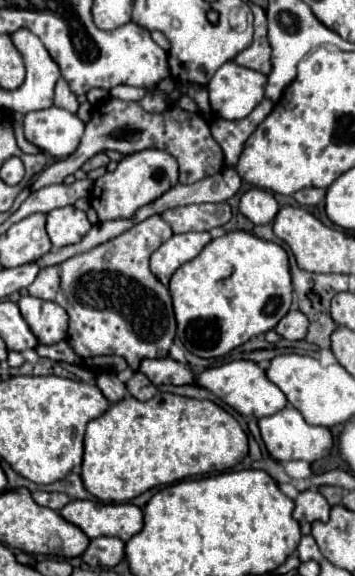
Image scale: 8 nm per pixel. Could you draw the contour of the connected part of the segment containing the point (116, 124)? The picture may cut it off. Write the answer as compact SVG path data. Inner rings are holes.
M107 99L107 101L103 101L103 107L101 107L101 103L95 105L91 121L85 125L85 133L81 137L77 151L65 159L55 161L45 171L41 171L37 181L33 183L33 191L41 189L45 185L63 183L63 179L67 175L73 175L77 169L81 169L81 165L85 161L89 161L89 157L95 157L101 151L119 151L123 155L133 155L143 149L161 149L161 151L171 153L179 161L179 181L183 181L183 183L201 181L201 179L209 177L211 173L221 171L225 165L223 151L211 137L209 123L201 115L183 111L177 105L169 107L163 115L161 113L157 115L157 113L147 113L135 101Z

